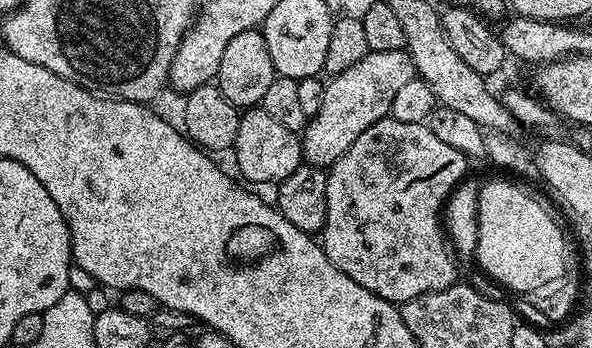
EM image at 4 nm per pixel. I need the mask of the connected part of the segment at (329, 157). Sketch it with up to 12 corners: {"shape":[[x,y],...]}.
{"shape":[[404,48],[368,51],[324,85],[300,136],[331,168],[417,79]]}

